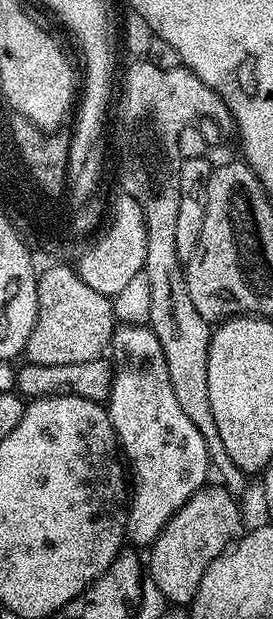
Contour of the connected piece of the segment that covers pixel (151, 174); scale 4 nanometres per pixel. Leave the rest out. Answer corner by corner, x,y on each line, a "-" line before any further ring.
136,62
136,65
124,76
124,97
120,100
120,109
116,112
116,129
112,136
116,139
116,176
120,179
119,191
123,195
134,198
138,206
142,206
142,218
146,218
146,262
144,272
150,278
150,318
148,324
152,333
162,346
162,354
166,358
166,370
170,370
170,386
174,386
174,398
178,398
178,406
182,406
186,418
198,426
198,434
202,434
206,442
208,458
213,469
220,471
219,483
233,494
247,486
249,477
226,454
226,446
222,446
222,434
218,434
218,422
214,422
214,410
210,410
210,386
206,382
206,362
210,350
210,338
213,329
209,321
194,310
194,302
190,302
190,290
184,277
185,265
178,258
178,249
174,243
176,219
178,218
178,174
181,158
178,154
178,134
197,120
210,118
220,124
221,129
233,127
232,115
222,98
198,74
183,66
174,70
162,70
147,62

